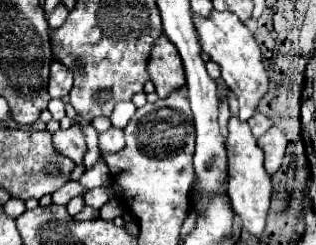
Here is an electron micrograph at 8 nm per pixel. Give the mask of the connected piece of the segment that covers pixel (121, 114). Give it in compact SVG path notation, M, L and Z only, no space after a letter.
M121 101L121 103L117 103L115 105L115 111L111 113L111 123L115 125L115 127L127 127L127 123L129 123L129 119L133 117L133 113L135 113L135 105L133 105L133 101Z

